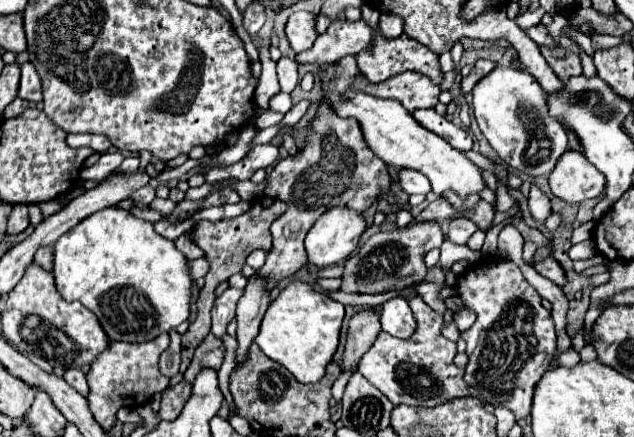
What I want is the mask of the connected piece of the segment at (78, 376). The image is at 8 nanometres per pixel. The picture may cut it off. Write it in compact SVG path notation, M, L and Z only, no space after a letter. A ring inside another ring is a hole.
M78 368L78 370L66 370L64 380L66 380L74 390L78 390L84 398L88 398L88 394L90 394L88 382L86 382L86 376L84 376L84 372L82 372L80 368Z

